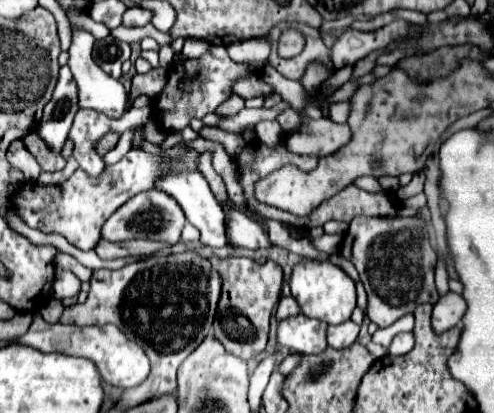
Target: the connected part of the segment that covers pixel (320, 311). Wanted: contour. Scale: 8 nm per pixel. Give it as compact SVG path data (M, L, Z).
M304 259L292 267L290 273L290 289L292 297L298 301L300 311L308 317L320 319L328 325L338 325L350 319L354 307L356 307L356 287L354 281L336 265L330 261L314 261Z

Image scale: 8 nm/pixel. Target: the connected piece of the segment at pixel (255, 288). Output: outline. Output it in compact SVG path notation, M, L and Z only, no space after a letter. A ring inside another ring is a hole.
M210 257L210 261L224 279L220 305L214 321L214 335L230 355L248 361L266 349L270 315L280 297L282 269L274 261L266 261L260 265L246 257L230 257L230 259Z

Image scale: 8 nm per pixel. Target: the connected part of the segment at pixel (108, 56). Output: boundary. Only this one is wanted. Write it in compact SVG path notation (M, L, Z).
M108 35L94 45L94 61L115 79L122 76L122 64L130 59L130 45Z

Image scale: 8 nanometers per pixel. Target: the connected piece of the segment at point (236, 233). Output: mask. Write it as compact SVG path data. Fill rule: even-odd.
M232 211L228 219L228 243L232 247L242 247L242 249L274 247L270 237L264 233L262 225L248 213L238 213L238 211Z

